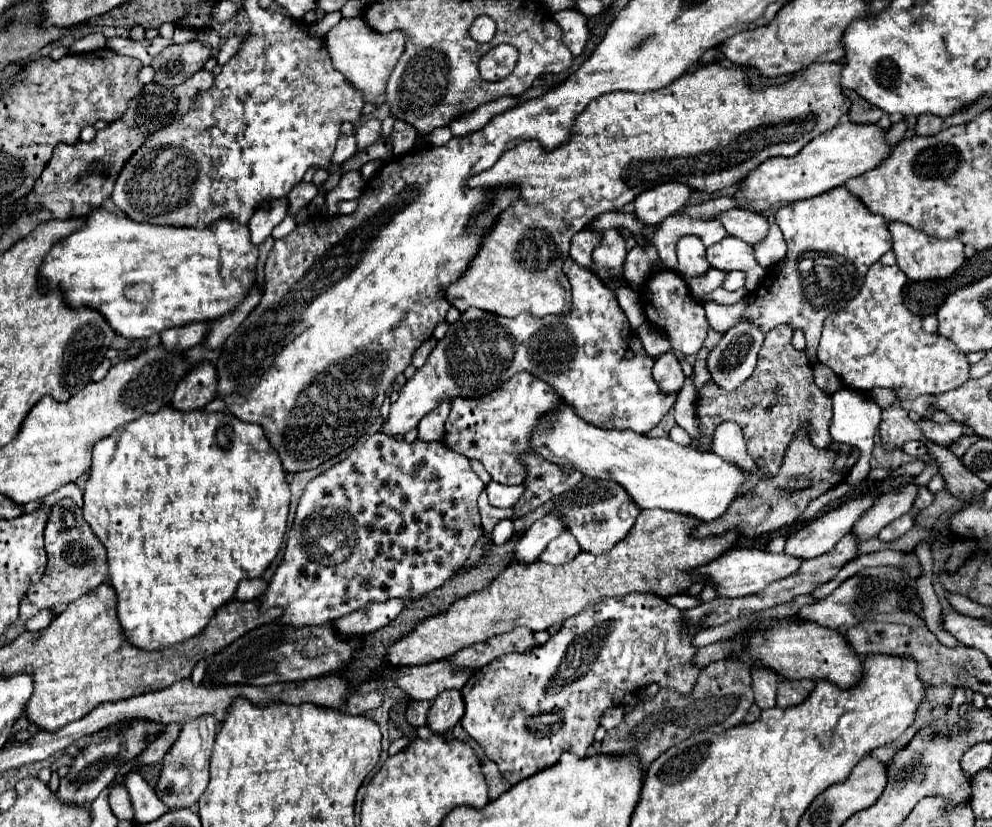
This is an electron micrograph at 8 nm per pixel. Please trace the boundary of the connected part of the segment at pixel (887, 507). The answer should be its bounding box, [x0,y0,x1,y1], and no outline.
[850,483,918,541]

